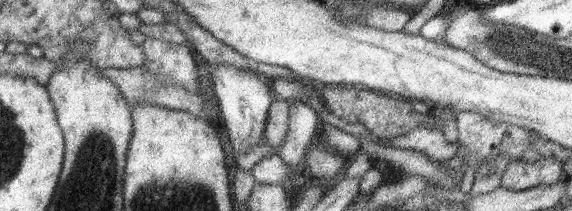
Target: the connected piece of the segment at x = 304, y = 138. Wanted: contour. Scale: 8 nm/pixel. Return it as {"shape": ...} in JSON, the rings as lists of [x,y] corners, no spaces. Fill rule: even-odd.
{"shape":[[[299,99],[290,101],[288,115],[287,137],[277,151],[277,156],[283,163],[298,167],[303,165],[308,145],[319,135],[320,121],[313,108]]]}

